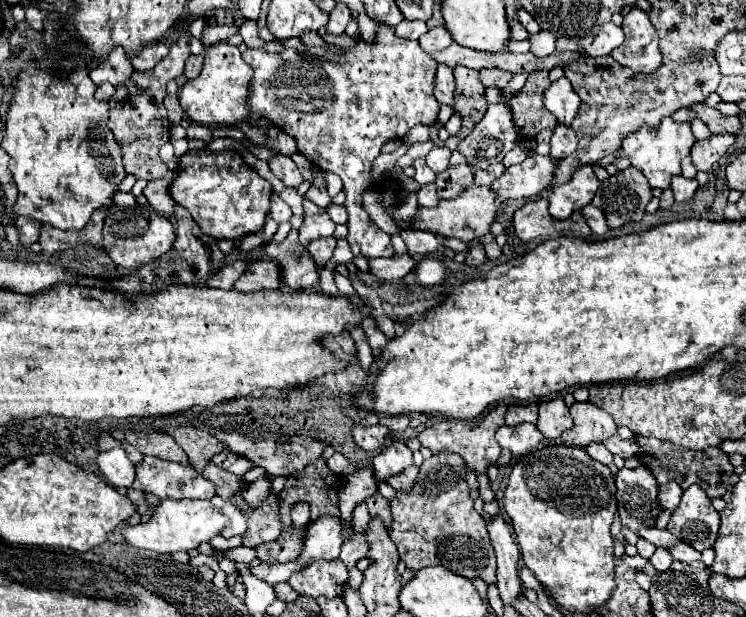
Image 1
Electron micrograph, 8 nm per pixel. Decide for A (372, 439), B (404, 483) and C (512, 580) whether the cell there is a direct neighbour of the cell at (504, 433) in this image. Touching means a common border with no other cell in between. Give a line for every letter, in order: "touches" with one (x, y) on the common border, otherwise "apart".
A: apart
B: apart
C: apart

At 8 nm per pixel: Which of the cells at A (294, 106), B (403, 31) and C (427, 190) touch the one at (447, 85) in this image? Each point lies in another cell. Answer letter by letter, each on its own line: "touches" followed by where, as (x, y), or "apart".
A: touches (433, 86)
B: apart
C: apart

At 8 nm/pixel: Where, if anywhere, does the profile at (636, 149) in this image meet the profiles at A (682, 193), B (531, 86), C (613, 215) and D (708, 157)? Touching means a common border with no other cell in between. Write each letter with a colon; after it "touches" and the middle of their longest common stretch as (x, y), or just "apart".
A: touches (672, 179)
B: apart
C: touches (643, 175)
D: touches (692, 147)

